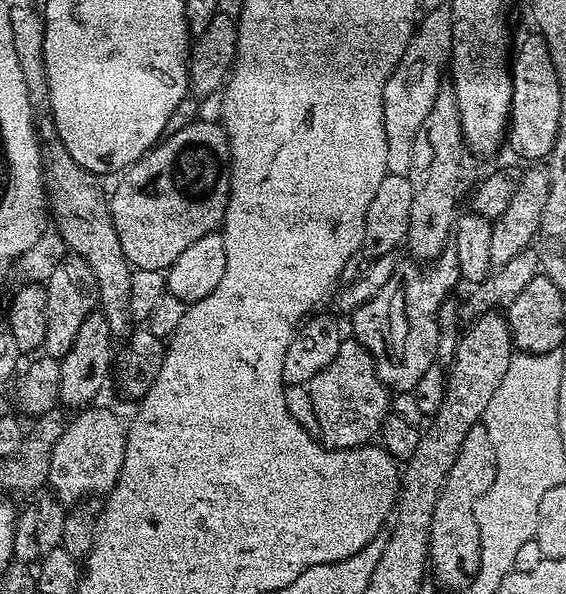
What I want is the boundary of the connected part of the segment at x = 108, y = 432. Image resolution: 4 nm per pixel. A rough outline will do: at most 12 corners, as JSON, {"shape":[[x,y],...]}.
{"shape":[[88,407],[66,422],[47,485],[64,507],[110,493],[125,425]]}

